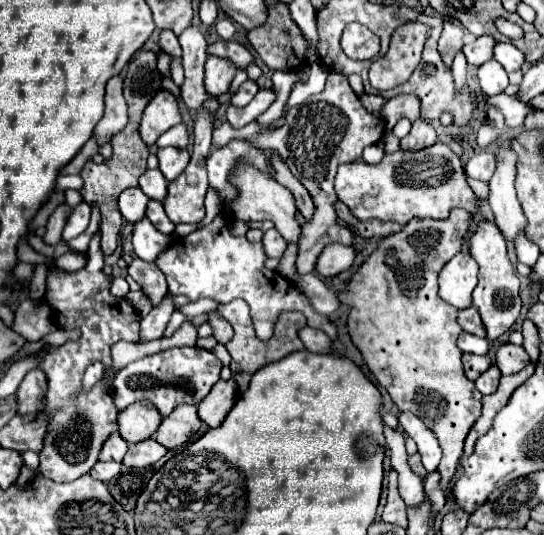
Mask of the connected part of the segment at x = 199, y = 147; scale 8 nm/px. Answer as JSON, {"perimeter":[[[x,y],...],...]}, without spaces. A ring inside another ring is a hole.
{"perimeter":[[[209,96],[203,106],[197,112],[195,118],[195,142],[193,142],[193,154],[191,154],[191,162],[185,168],[185,172],[179,174],[179,178],[175,178],[173,182],[169,182],[169,194],[163,200],[165,212],[169,216],[169,220],[173,224],[197,224],[205,218],[205,194],[207,194],[207,172],[205,172],[205,160],[209,156],[209,148],[211,148],[211,130],[213,130],[213,118],[215,112],[219,110],[219,100],[215,96]]]}

